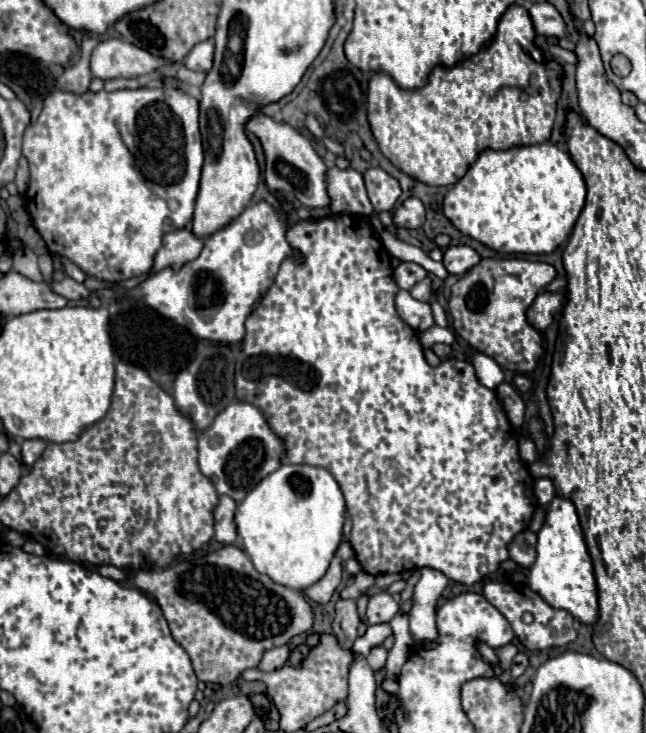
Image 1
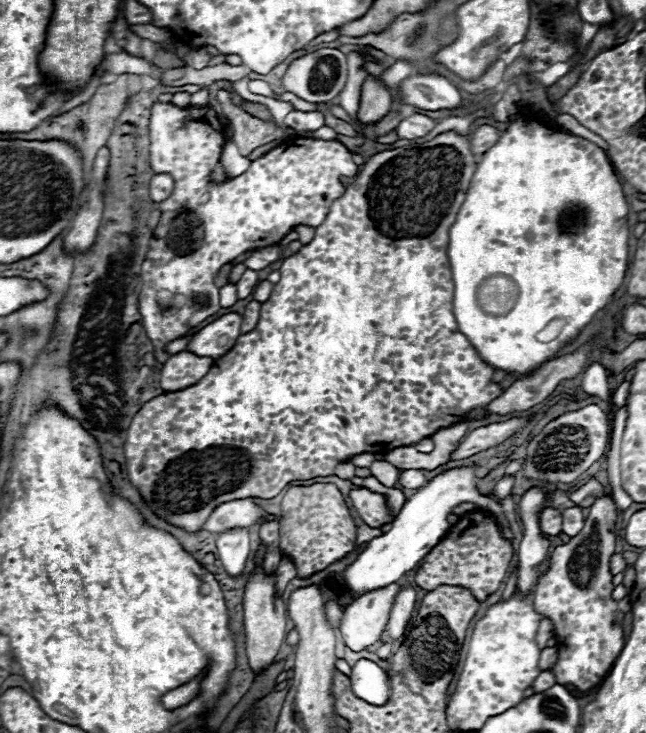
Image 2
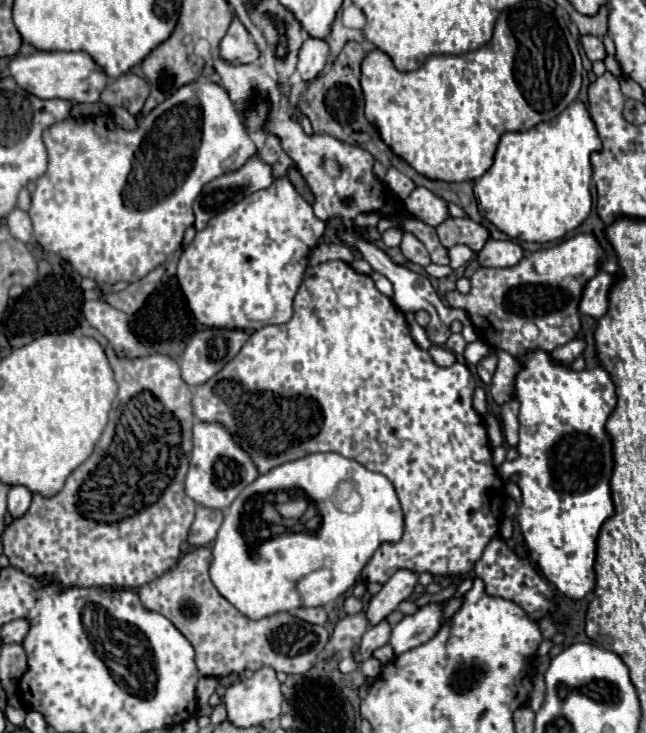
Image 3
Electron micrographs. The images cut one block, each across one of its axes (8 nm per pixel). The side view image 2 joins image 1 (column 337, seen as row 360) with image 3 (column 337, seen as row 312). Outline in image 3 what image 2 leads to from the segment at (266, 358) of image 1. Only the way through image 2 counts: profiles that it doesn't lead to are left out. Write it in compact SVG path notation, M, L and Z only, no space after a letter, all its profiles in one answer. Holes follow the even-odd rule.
M332 260L332 262L322 262L318 266L306 268L304 282L294 298L294 316L286 324L272 324L272 326L264 326L264 328L256 330L248 338L248 342L242 346L238 356L232 362L228 362L228 366L224 366L224 370L220 370L220 374L216 374L204 386L198 386L194 390L192 408L194 408L194 416L202 422L224 424L232 432L234 440L252 456L260 474L266 474L268 470L272 470L284 462L304 458L314 452L336 452L336 454L342 454L344 458L352 458L352 460L360 462L362 466L366 466L372 472L384 474L392 482L396 496L400 500L402 514L404 514L404 534L398 542L384 542L374 552L374 556L368 560L366 568L360 574L360 578L366 582L384 584L398 570L412 570L416 574L430 572L432 576L466 574L474 568L474 564L482 556L486 544L498 536L500 518L502 518L500 496L502 496L502 506L506 506L508 494L504 490L502 478L498 480L498 470L492 464L492 448L488 442L484 418L472 406L474 388L476 388L476 378L466 364L454 362L450 368L442 368L442 366L434 364L430 354L414 342L408 322L404 318L404 312L400 312L398 306L374 286L374 280L370 276L356 272L350 264L346 264L342 260Z

